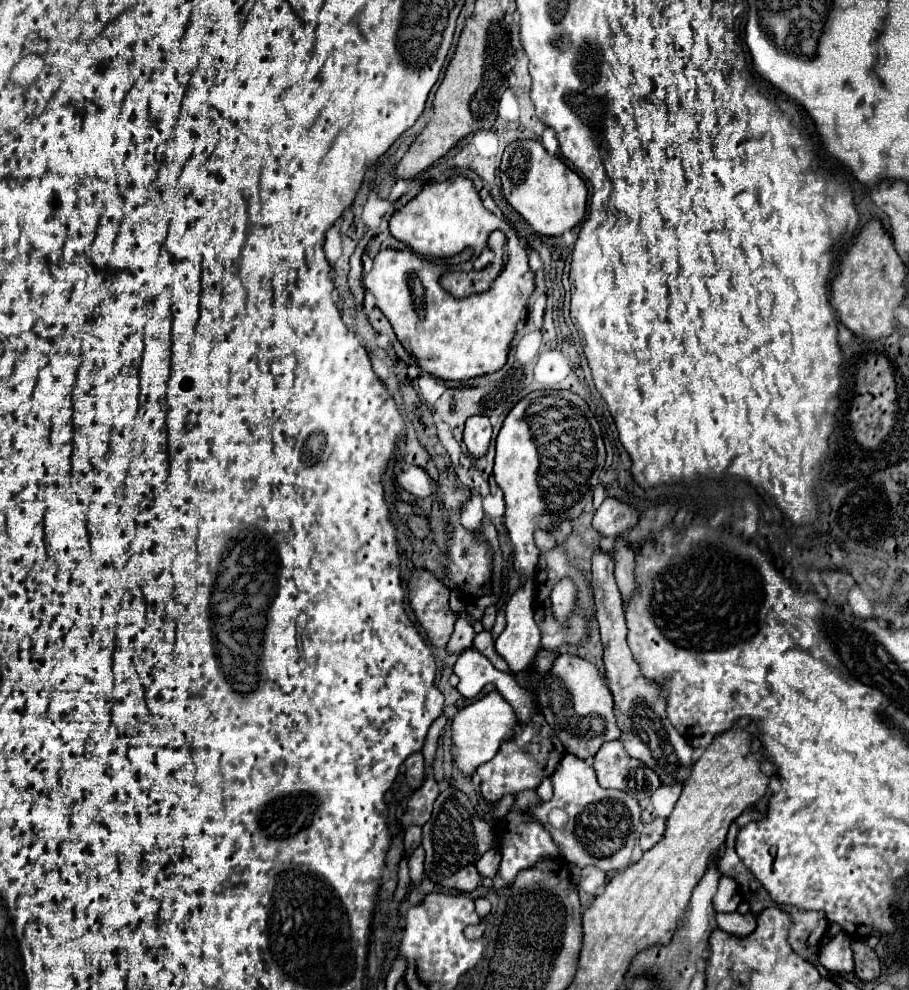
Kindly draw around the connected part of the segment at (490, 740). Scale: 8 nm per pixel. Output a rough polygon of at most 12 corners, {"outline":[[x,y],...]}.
{"outline":[[496,690],[458,710],[452,756],[464,776],[516,730]]}

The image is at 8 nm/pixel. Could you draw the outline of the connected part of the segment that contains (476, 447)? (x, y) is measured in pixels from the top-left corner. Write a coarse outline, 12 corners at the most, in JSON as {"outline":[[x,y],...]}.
{"outline":[[486,416],[466,420],[464,444],[474,458],[488,452],[492,426]]}

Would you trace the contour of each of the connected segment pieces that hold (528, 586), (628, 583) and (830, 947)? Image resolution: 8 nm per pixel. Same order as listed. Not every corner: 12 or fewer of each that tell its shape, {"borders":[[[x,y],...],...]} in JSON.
{"borders":[[[526,580],[506,606],[496,652],[512,672],[532,666],[540,632]],[[626,540],[614,548],[616,584],[624,608],[638,588],[634,580],[636,556]],[[842,932],[820,948],[818,960],[832,974],[854,970],[850,936]]]}

